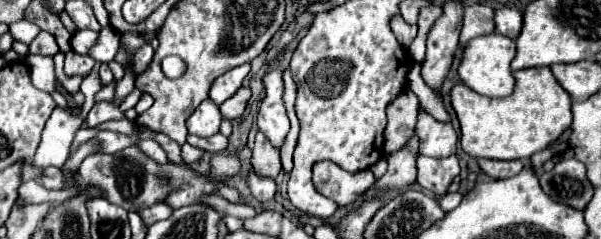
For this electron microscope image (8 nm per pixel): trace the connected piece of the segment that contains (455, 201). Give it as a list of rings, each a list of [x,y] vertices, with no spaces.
[[[458,192],[447,193],[446,196],[440,199],[439,203],[441,208],[447,213],[457,207],[462,198],[463,196]]]

